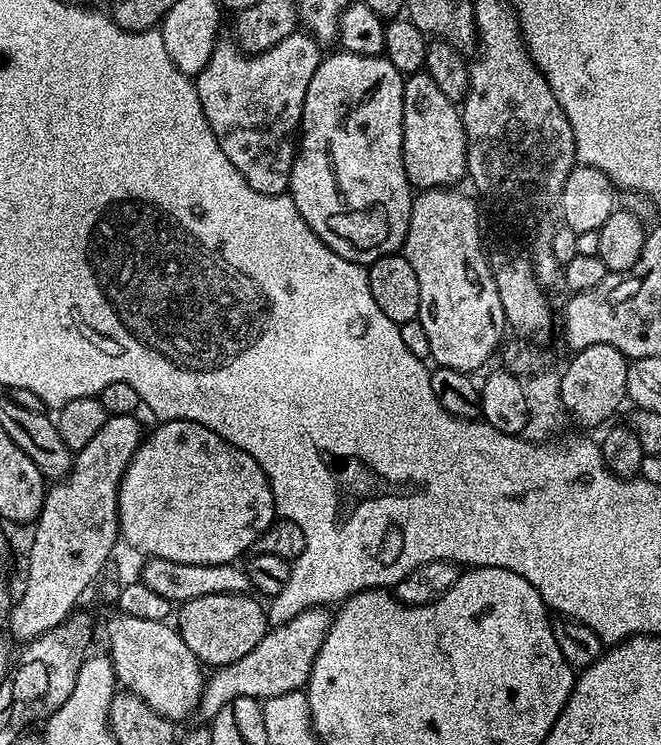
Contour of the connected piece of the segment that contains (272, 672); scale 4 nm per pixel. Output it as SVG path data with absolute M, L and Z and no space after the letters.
M327 607L307 608L284 624L269 627L262 642L258 642L258 646L254 646L246 658L238 658L238 662L215 669L212 676L205 679L200 695L198 716L204 719L201 721L211 722L218 710L230 702L230 698L252 696L263 702L274 694L301 691L308 683L312 663L330 630L332 617L333 613Z

